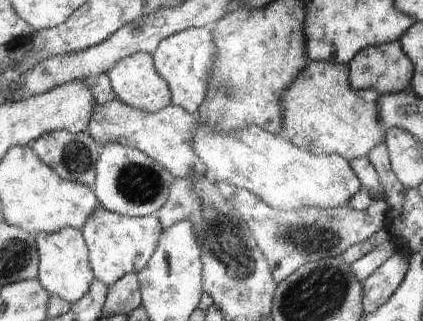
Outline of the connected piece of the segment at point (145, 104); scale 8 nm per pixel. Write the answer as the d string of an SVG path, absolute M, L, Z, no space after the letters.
M132 53L129 57L120 59L107 74L116 97L131 107L143 111L158 112L172 103L169 86L165 79L159 75L152 54Z

